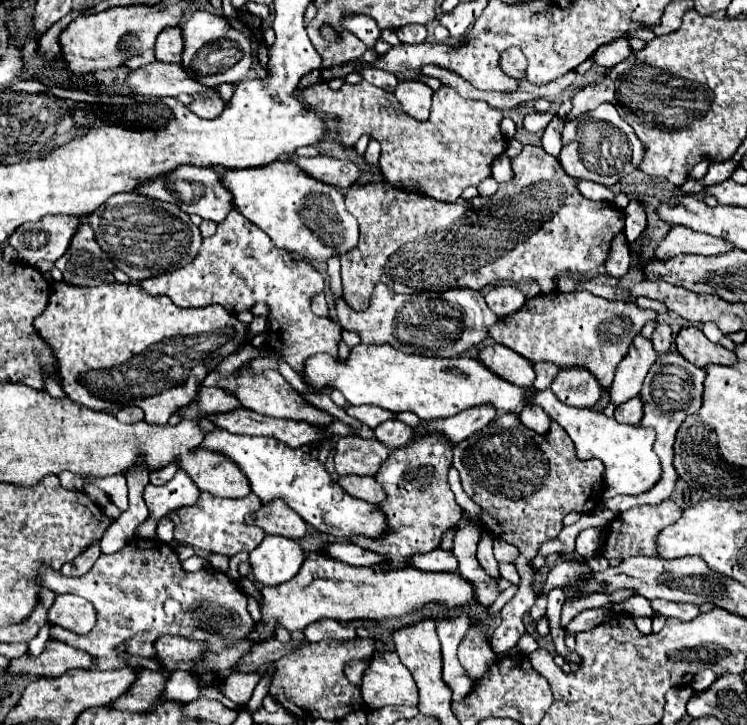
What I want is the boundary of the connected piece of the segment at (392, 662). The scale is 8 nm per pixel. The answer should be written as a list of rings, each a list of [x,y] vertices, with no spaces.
[[[391,651],[377,653],[373,657],[371,669],[365,669],[365,673],[363,673],[361,693],[363,693],[365,703],[371,709],[379,709],[385,705],[417,705],[417,685],[415,685],[411,673],[407,673],[407,667]]]

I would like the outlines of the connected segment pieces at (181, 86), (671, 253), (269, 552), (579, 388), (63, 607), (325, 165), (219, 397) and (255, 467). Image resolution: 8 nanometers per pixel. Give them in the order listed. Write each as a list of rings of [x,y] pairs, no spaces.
[[[153,61],[145,67],[139,67],[129,73],[125,79],[131,95],[145,97],[177,97],[181,93],[189,93],[193,99],[201,97],[219,97],[211,87],[199,85],[181,65],[169,65],[161,61]]]
[[[671,227],[669,233],[659,241],[659,245],[653,251],[653,257],[659,261],[673,259],[683,253],[691,255],[719,255],[731,251],[731,245],[725,241],[719,241],[719,237],[707,237],[703,233],[695,233],[691,229],[683,227]]]
[[[265,535],[263,543],[249,553],[249,563],[259,585],[281,585],[293,579],[303,559],[301,545],[279,535]]]
[[[561,369],[551,383],[551,391],[569,407],[591,409],[595,407],[603,389],[599,389],[595,377],[591,377],[591,373],[585,369]]]
[[[57,595],[53,607],[49,609],[49,623],[61,625],[63,629],[69,629],[73,633],[85,635],[93,629],[97,617],[93,605],[75,595]]]
[[[289,157],[295,159],[295,163],[309,173],[311,177],[315,177],[321,183],[339,187],[339,189],[347,189],[353,183],[357,183],[361,167],[349,159],[333,159],[333,157]]]
[[[201,387],[195,405],[191,405],[191,409],[183,409],[179,413],[181,413],[181,417],[199,419],[201,413],[225,413],[225,411],[233,411],[233,409],[239,409],[239,407],[243,407],[239,403],[239,399],[225,393],[223,389],[219,389],[219,387]]]
[[[213,429],[211,433],[207,433],[203,449],[219,451],[235,463],[239,463],[243,473],[249,477],[251,491],[261,499],[261,503],[281,497],[295,513],[299,513],[307,523],[311,523],[321,533],[333,537],[365,535],[371,539],[381,539],[385,537],[385,533],[391,531],[387,527],[387,517],[379,505],[351,497],[341,485],[335,485],[331,475],[319,463],[319,453],[313,445],[291,449],[271,437],[233,435],[223,429]]]

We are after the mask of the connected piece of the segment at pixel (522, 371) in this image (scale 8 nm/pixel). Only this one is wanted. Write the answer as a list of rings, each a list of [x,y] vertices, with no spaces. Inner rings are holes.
[[[489,345],[479,351],[477,359],[483,361],[483,365],[487,365],[487,369],[491,369],[495,375],[517,387],[531,387],[535,381],[531,363],[505,345]]]

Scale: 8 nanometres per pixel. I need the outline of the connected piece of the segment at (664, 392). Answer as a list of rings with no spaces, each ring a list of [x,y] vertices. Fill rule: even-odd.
[[[665,353],[661,355],[649,369],[645,383],[641,387],[639,399],[645,405],[645,417],[641,421],[643,427],[653,427],[657,431],[657,441],[655,441],[655,453],[661,459],[663,465],[663,477],[659,481],[659,485],[655,485],[655,489],[651,489],[651,493],[643,493],[639,497],[611,497],[611,499],[601,499],[601,505],[611,509],[613,513],[625,513],[627,509],[635,507],[635,505],[659,505],[663,501],[667,501],[675,489],[677,483],[677,473],[673,469],[673,443],[675,443],[675,433],[679,429],[679,425],[683,423],[683,419],[691,413],[695,413],[701,405],[701,395],[703,395],[703,377],[705,371],[691,365],[689,361],[685,361],[679,355],[673,353]]]

